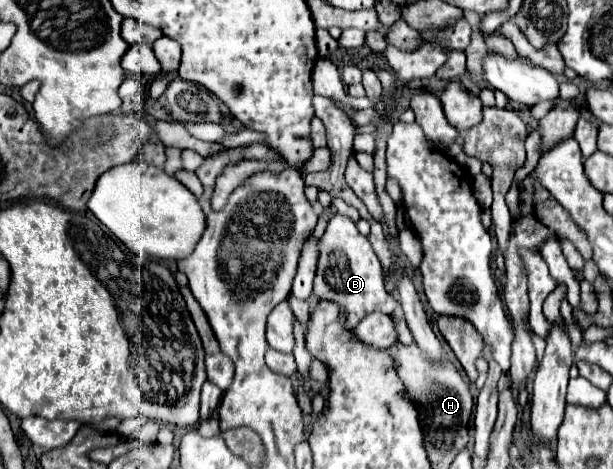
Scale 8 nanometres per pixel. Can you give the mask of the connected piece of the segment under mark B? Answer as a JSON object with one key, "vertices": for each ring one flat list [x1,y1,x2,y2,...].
{"vertices":[[335,214,327,226,325,236,319,242,319,260,313,296,321,302,335,302,345,312,345,328,353,330,359,320,367,314,381,312,393,314,397,302,393,296,385,292,383,286,383,268,379,258,375,256,369,240,359,234,355,222,349,216]]}

